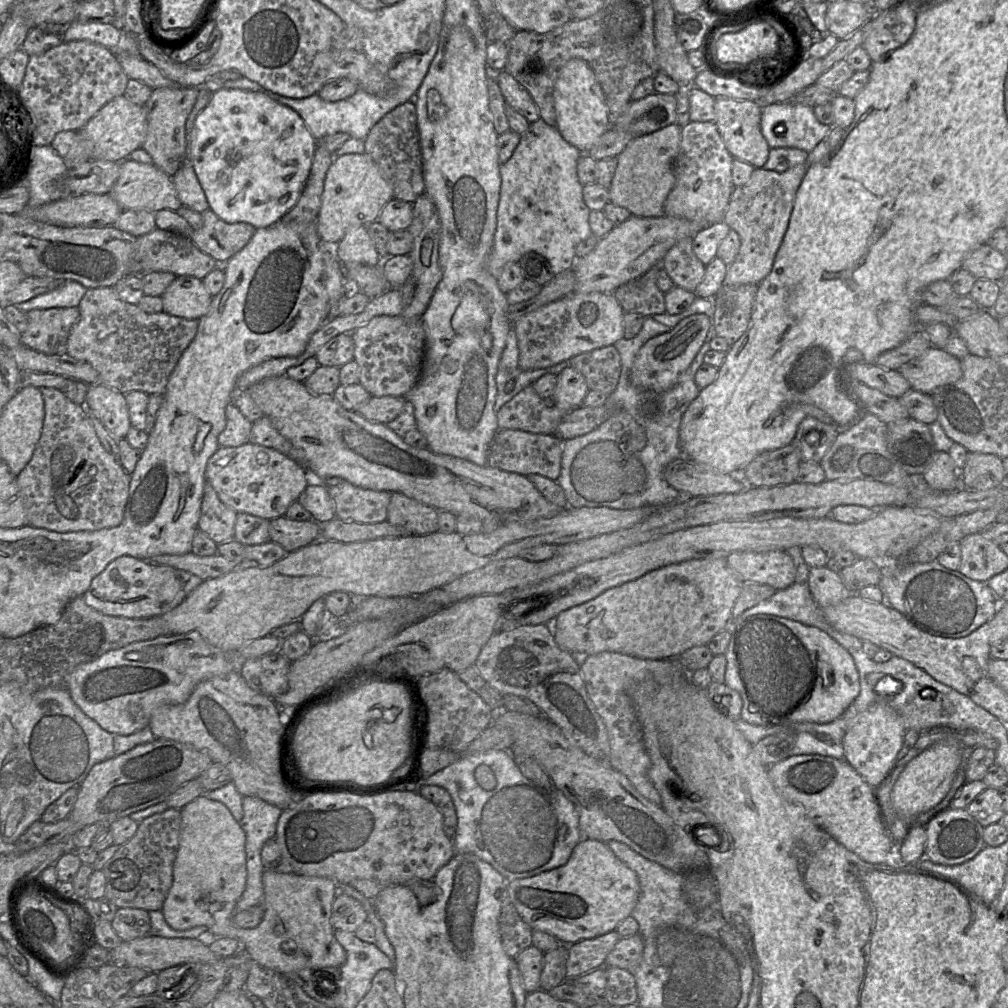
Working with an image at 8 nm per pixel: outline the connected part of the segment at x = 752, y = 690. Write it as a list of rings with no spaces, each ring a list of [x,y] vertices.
[[[769,614],[754,615],[745,621],[736,619],[730,624],[729,629],[731,638],[728,648],[724,654],[727,661],[725,684],[739,692],[742,697],[743,707],[741,711],[741,719],[743,721],[758,726],[793,725],[803,722],[825,724],[839,718],[858,697],[860,693],[860,682],[859,673],[854,659],[844,647],[842,647],[826,632],[813,626],[804,625],[798,621]]]

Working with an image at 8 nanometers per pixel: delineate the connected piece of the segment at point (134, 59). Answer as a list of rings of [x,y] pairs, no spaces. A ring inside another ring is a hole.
[[[117,54],[116,57],[128,78],[136,79],[152,89],[177,85],[141,55]]]

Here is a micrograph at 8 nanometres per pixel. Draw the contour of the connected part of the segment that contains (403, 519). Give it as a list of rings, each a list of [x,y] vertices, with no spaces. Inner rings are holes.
[[[400,492],[391,494],[387,521],[413,535],[439,531],[439,511]]]

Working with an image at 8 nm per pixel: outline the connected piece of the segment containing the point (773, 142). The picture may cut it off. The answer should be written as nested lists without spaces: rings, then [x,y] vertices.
[[[787,101],[762,108],[761,131],[770,148],[798,148],[810,153],[830,132],[831,126],[818,121],[814,107]]]

